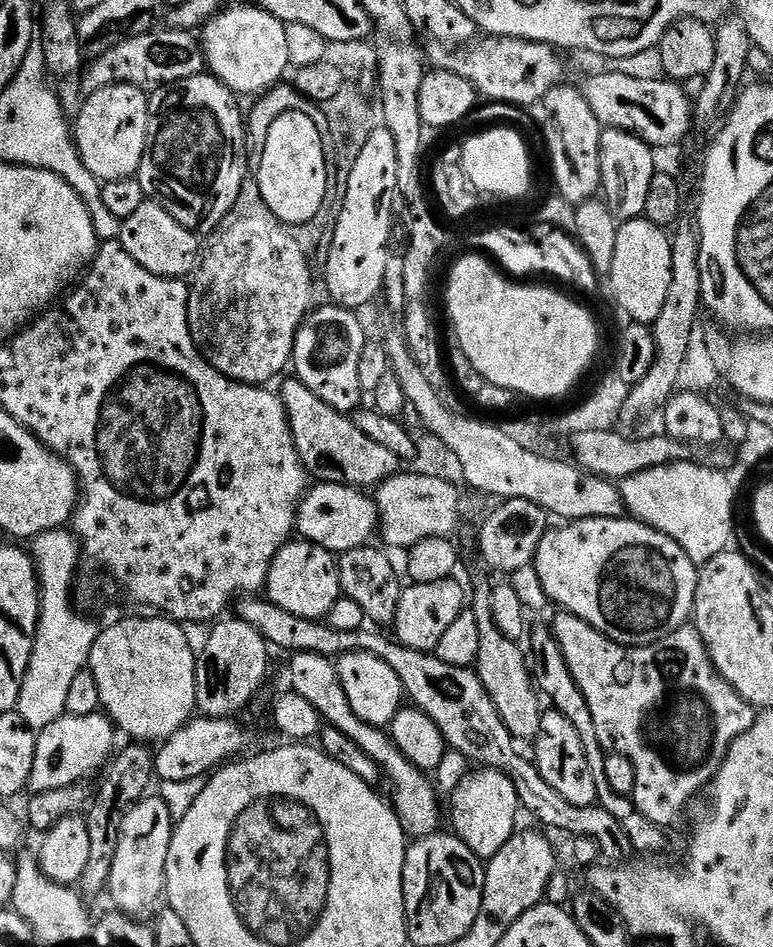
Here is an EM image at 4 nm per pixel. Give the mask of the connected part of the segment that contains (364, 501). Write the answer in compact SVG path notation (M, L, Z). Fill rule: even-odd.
M313 483L304 493L300 508L296 512L299 535L333 554L343 554L365 547L375 532L377 535L380 523L380 511L376 508L375 499L367 491L354 488L351 484Z

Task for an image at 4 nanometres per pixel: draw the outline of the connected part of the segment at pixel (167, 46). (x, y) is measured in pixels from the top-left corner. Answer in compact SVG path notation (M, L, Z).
M145 30L125 38L121 44L115 44L101 56L95 57L83 69L82 88L85 93L91 94L98 90L106 90L106 86L115 84L133 84L145 90L153 90L159 84L175 86L181 80L191 76L199 76L205 71L206 57L204 46L199 39L196 40L191 31L167 30L156 32Z

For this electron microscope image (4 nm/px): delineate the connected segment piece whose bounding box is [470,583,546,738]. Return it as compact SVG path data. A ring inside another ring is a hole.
M490 583L480 584L476 588L476 597L471 597L471 611L478 618L478 632L482 634L482 642L478 644L478 658L474 671L480 675L480 681L490 694L502 722L512 732L513 736L536 738L540 734L540 724L546 711L545 705L540 705L541 693L537 681L532 681L532 672L528 669L528 660L524 657L521 645L517 641L506 638L506 634L496 622L494 611L494 588Z

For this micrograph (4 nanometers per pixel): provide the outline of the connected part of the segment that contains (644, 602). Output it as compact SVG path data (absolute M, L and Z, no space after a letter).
M592 517L585 520L573 520L560 524L561 528L553 527L542 538L542 542L536 551L534 567L536 580L538 584L544 587L544 592L553 600L554 603L560 604L561 609L567 612L573 612L578 618L582 618L590 626L594 626L603 636L609 636L611 640L616 640L619 644L629 646L643 646L645 644L656 644L660 640L666 639L670 634L674 634L680 628L685 627L693 619L694 609L696 606L696 581L698 579L698 566L678 546L678 542L671 540L666 534L654 530L649 524L641 524L635 518L614 517Z

